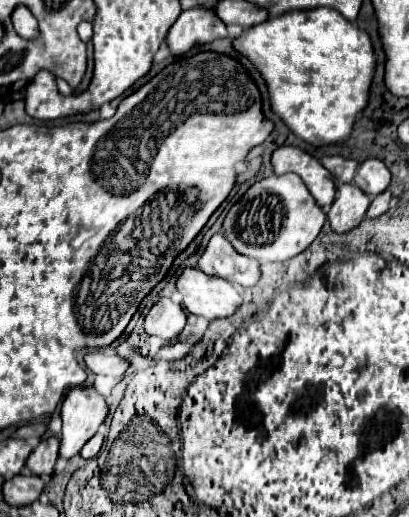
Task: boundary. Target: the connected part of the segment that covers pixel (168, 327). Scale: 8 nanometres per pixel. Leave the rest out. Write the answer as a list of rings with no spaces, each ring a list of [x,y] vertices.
[[[163,297],[145,315],[145,331],[163,341],[171,341],[183,331],[185,321],[187,317],[181,305],[173,303],[169,297]]]

